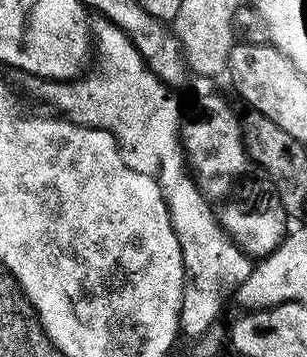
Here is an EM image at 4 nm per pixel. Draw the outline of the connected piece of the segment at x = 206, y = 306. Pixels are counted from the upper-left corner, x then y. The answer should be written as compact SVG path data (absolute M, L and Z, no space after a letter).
M98 19L93 22L92 45L96 50L96 61L98 57L98 73L87 72L85 75L72 81L52 81L49 79L43 79L41 77L30 77L29 80L27 80L28 83L26 85L26 89L32 96L35 97L36 100L43 101L43 103L46 105L51 105L51 107L54 108L51 110L53 110L55 114L61 115L63 118L65 118L65 120L74 121L77 123L77 125L89 125L91 129L103 129L104 131L111 133L116 139L116 143L118 144L118 149L122 153L124 163L128 163L128 167L132 167L132 171L140 171L152 179L156 179L156 183L162 192L164 203L168 207L170 222L176 231L176 239L180 243L180 251L182 252L182 262L186 268L187 283L185 289L182 290L182 310L180 311L180 319L178 320L178 324L181 332L185 334L185 336L187 333L187 335L190 337L202 337L209 331L210 324L213 323L214 316L216 316L218 313L217 307L214 306L213 299L206 294L206 289L202 285L227 285L227 287L230 288L230 291L237 290L238 286L244 283L244 279L248 279L248 275L250 274L250 270L252 268L252 259L246 252L243 251L241 247L238 246L238 244L236 244L236 242L234 242L234 240L230 238L229 235L226 234L226 229L222 226L221 221L218 220L218 214L214 212L211 202L209 200L206 202L206 197L204 194L202 194L201 187L198 186L201 184L199 184L199 182L195 180L195 178L188 172L186 154L182 152L182 134L180 132L184 124L184 113L181 113L181 111L178 110L178 101L172 94L170 94L173 92L171 92L167 85L165 85L165 83L163 83L163 81L150 70L149 66L146 65L145 59L142 58L140 51L132 43L132 39L120 27L113 25L111 21Z

